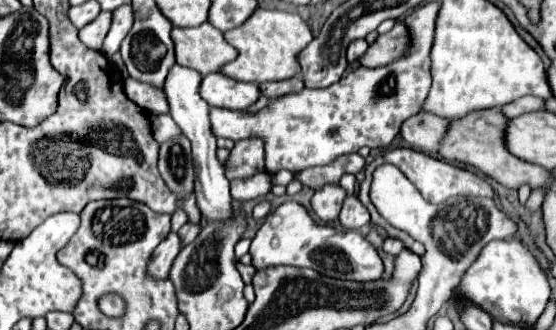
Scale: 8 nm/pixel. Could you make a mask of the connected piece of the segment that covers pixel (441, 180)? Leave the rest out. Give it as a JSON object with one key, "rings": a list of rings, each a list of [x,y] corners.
{"rings":[[[395,147],[395,149],[387,151],[385,155],[373,159],[373,161],[365,167],[365,181],[361,181],[359,199],[361,199],[361,203],[369,209],[369,213],[371,213],[371,223],[381,225],[391,237],[401,239],[401,241],[407,245],[409,251],[425,251],[425,247],[423,247],[423,243],[415,241],[411,235],[407,235],[407,233],[403,233],[401,229],[395,229],[393,225],[389,225],[389,223],[379,215],[379,211],[375,209],[375,205],[373,205],[371,199],[369,199],[369,187],[371,187],[373,171],[375,171],[375,167],[379,167],[381,163],[391,163],[391,165],[395,165],[409,181],[413,181],[413,185],[419,189],[419,193],[421,193],[429,203],[444,203],[445,199],[449,199],[449,197],[453,197],[453,195],[463,195],[463,197],[493,197],[493,195],[495,195],[495,193],[493,193],[493,187],[491,187],[483,177],[475,175],[473,171],[467,171],[467,169],[463,169],[463,167],[455,167],[455,165],[451,165],[451,163],[447,163],[447,161],[435,159],[435,157],[427,155],[427,153],[415,151],[415,149],[409,149],[409,147]]]}

